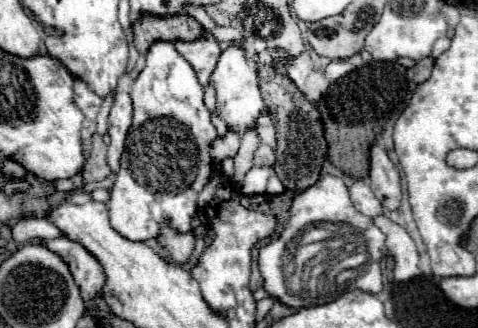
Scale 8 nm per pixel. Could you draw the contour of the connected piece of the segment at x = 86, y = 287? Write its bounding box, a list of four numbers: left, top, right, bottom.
[40,238,106,302]

